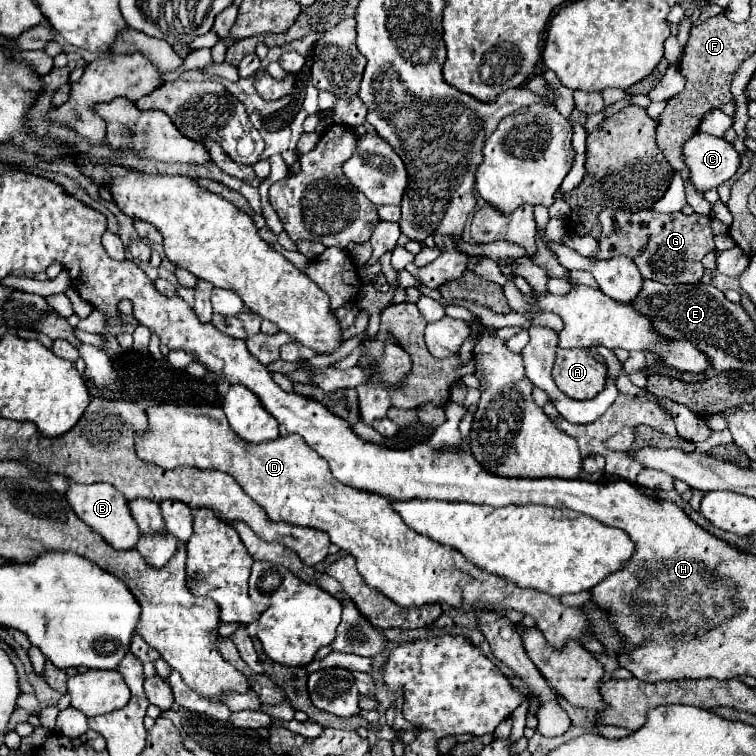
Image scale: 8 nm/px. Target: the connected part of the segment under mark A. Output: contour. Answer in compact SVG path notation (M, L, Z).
M558 348L554 380L564 394L576 400L594 398L598 392L604 390L606 366L598 362L588 350Z

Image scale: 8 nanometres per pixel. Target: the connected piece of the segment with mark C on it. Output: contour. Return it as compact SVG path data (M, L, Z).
M696 132L684 144L684 162L690 168L690 182L698 192L718 188L740 168L740 154L734 144L704 132Z

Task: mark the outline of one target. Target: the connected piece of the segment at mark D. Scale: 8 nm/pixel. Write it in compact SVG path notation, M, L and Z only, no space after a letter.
M154 404L146 408L146 416L148 430L144 434L136 432L134 440L138 458L162 468L214 468L234 476L244 492L264 508L272 522L310 526L326 532L332 544L348 550L356 558L358 572L366 584L400 606L410 608L446 602L454 608L462 604L464 610L472 610L502 604L534 616L536 626L554 648L564 648L568 640L590 634L588 620L580 608L562 606L554 596L534 592L532 588L518 588L510 584L510 580L502 580L502 576L474 568L456 548L446 548L408 528L398 512L394 512L388 498L366 490L354 490L334 480L328 462L310 450L300 436L280 436L270 444L242 444L242 440L230 432L224 412L216 406Z

